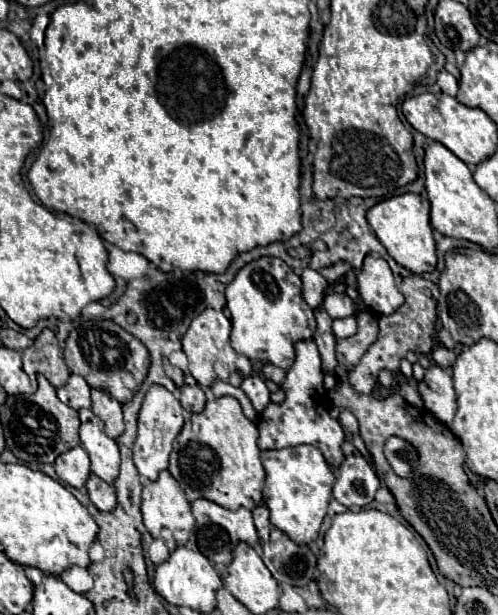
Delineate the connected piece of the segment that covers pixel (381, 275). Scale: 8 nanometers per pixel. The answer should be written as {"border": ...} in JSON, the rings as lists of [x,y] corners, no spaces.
{"border":[[[376,254],[364,258],[362,272],[358,274],[358,292],[364,304],[378,314],[392,314],[404,304],[388,262]]]}

